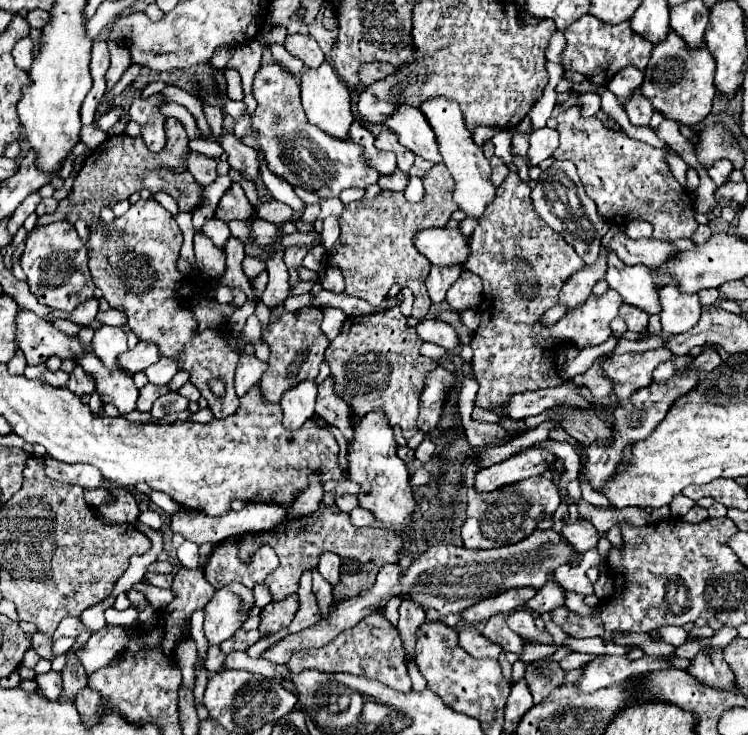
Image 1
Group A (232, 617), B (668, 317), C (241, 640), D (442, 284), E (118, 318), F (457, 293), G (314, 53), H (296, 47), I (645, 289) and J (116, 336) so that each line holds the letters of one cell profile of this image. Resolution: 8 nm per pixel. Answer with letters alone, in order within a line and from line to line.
A
B
C
D
E
F
G H
I
J

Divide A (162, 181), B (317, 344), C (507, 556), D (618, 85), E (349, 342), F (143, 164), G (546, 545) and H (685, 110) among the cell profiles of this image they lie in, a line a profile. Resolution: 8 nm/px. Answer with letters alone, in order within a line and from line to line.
A F
B
C G
D
E
H

